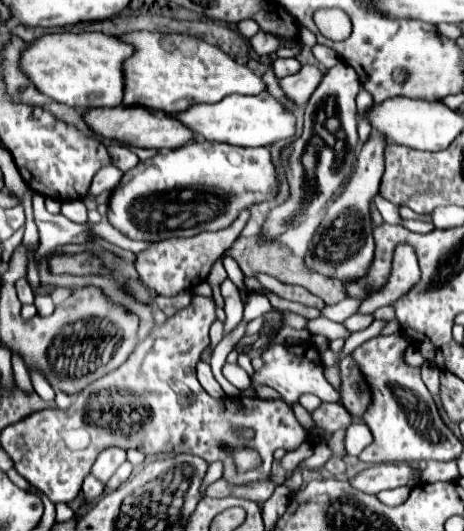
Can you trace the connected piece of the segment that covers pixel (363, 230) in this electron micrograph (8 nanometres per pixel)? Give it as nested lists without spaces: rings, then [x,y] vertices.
[[[372,131],[368,141],[364,143],[360,155],[358,155],[358,169],[352,175],[346,191],[338,201],[334,201],[326,215],[324,221],[320,223],[314,243],[310,245],[306,253],[306,265],[312,271],[318,271],[322,275],[328,275],[338,281],[352,281],[358,279],[362,273],[366,273],[366,265],[370,265],[374,257],[374,239],[372,239],[372,221],[370,221],[370,201],[378,193],[380,179],[384,173],[384,149],[388,141],[384,133]]]

